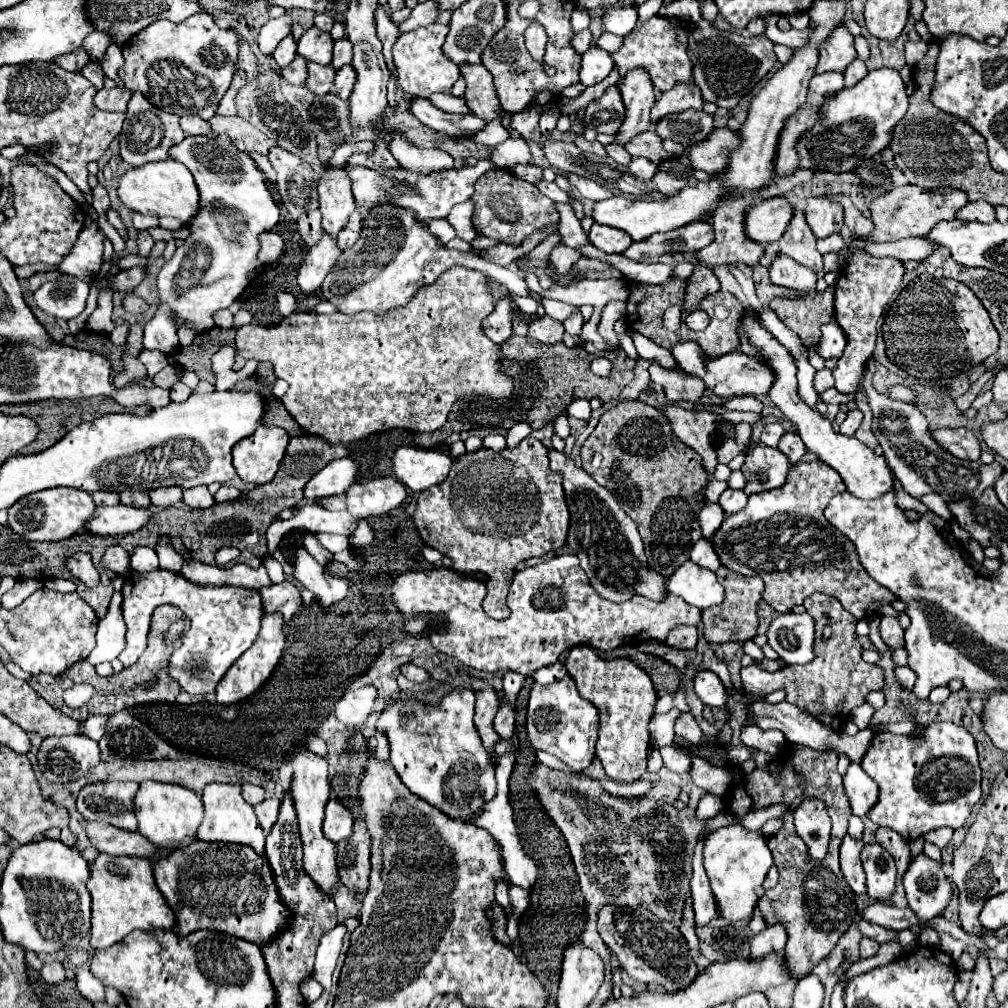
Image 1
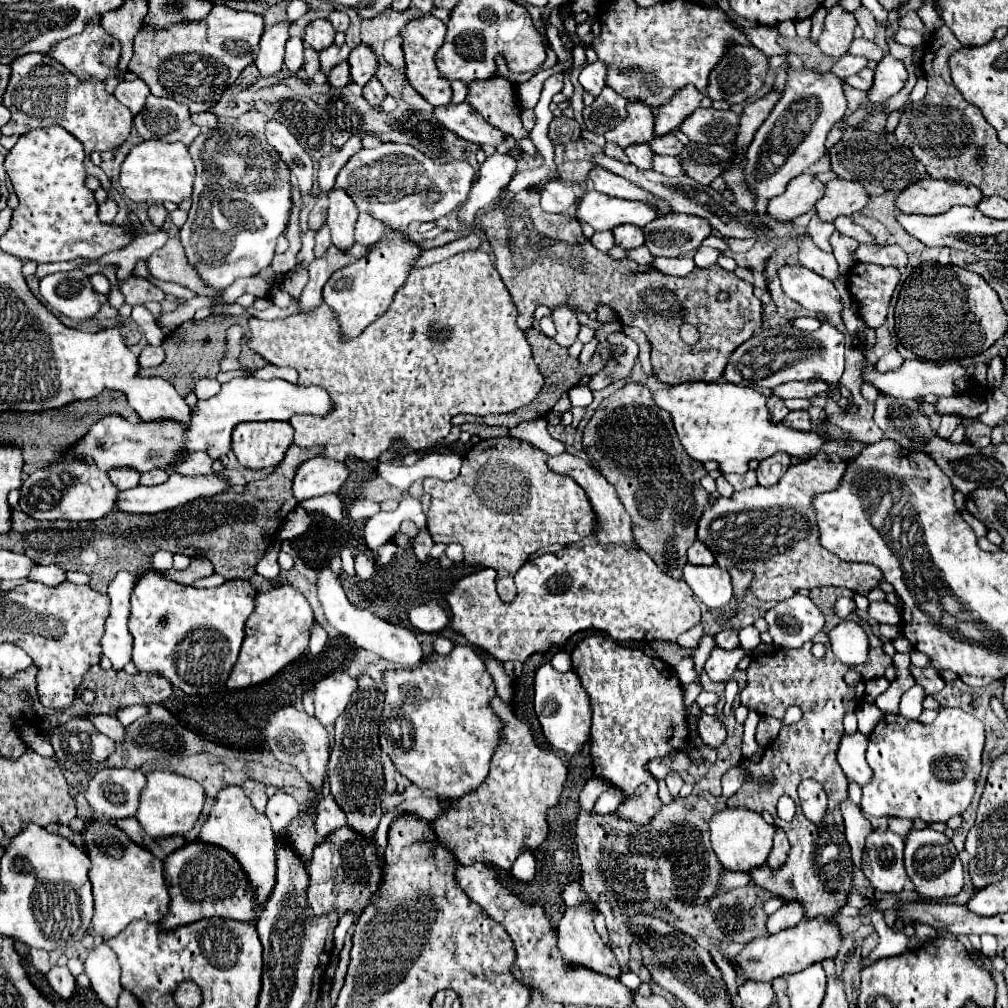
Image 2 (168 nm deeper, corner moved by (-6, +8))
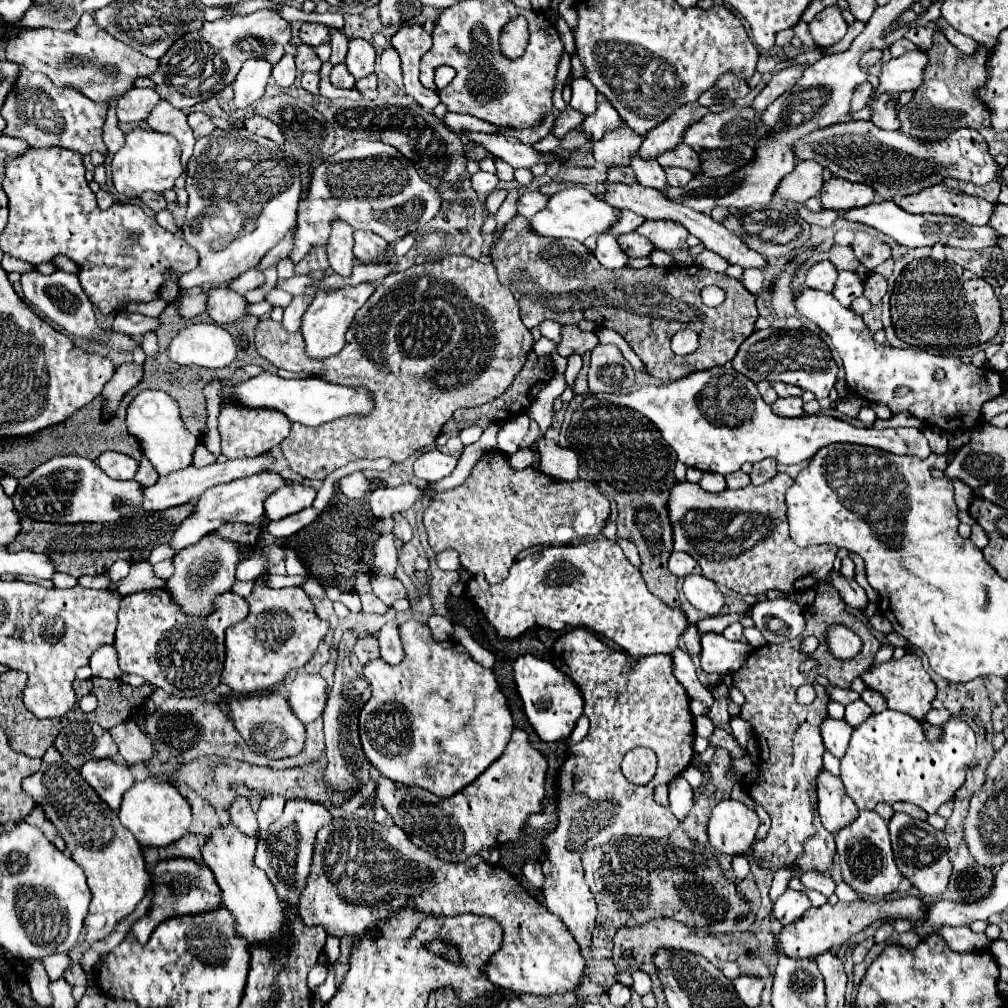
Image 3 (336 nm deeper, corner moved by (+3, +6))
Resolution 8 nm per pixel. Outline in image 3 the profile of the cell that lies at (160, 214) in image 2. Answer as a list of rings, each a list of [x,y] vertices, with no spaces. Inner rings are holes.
[[[146,191],[142,197],[140,197],[154,213],[158,213],[158,211],[162,211],[162,209],[166,209],[166,199],[164,199],[164,195],[154,195],[152,191]]]

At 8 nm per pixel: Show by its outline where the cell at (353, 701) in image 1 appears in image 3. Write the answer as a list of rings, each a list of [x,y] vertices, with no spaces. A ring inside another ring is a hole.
[[[296,673],[296,677],[286,683],[288,703],[294,715],[306,725],[324,713],[326,705],[326,681],[318,673]]]

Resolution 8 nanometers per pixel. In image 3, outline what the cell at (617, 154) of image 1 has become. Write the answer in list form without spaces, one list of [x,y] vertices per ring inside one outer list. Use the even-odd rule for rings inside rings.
[[[634,155],[630,167],[634,169],[640,185],[644,185],[644,187],[652,187],[652,189],[662,191],[668,185],[664,169],[656,161],[644,161],[638,155]]]

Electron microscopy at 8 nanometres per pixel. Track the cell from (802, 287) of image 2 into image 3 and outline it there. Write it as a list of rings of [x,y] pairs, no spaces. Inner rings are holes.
[[[808,287],[794,299],[794,305],[800,315],[830,335],[832,345],[842,357],[850,391],[866,401],[884,401],[892,409],[892,415],[908,411],[922,423],[938,427],[940,431],[972,431],[980,421],[982,405],[1004,393],[1000,373],[990,367],[980,369],[972,363],[964,365],[960,357],[944,357],[922,349],[898,349],[876,343],[862,317],[852,313],[852,309],[842,307],[830,293]],[[900,387],[906,391],[904,395],[896,393]]]

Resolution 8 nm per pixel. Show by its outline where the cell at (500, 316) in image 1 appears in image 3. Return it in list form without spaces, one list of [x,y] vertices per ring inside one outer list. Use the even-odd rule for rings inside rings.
[[[514,217],[502,231],[502,235],[494,241],[490,255],[492,263],[498,271],[498,277],[502,283],[508,285],[512,295],[520,303],[522,311],[522,321],[528,329],[538,327],[542,321],[556,321],[560,325],[576,325],[582,319],[594,321],[598,327],[608,327],[616,333],[620,333],[628,345],[634,349],[634,353],[646,363],[648,373],[658,377],[658,379],[680,379],[686,377],[694,371],[710,369],[716,365],[726,365],[728,361],[734,359],[738,347],[746,337],[754,333],[754,321],[758,317],[756,305],[754,305],[754,295],[736,279],[730,279],[726,273],[712,273],[702,267],[646,267],[646,269],[632,269],[624,267],[618,271],[608,271],[602,267],[596,257],[588,251],[586,245],[580,241],[568,239],[568,245],[552,245],[556,243],[554,239],[534,235],[528,229],[528,219],[524,217]],[[706,285],[716,285],[724,289],[726,299],[720,307],[706,307],[700,299],[700,291]],[[680,329],[692,329],[700,337],[700,347],[690,353],[690,355],[676,355],[670,349],[670,339],[676,331]]]

